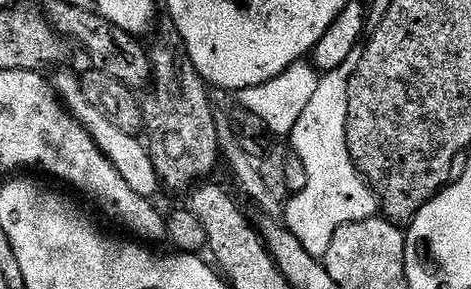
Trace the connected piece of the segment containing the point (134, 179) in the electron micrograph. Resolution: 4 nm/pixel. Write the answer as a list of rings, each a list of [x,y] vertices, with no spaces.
[[[60,69],[55,72],[57,75],[56,79],[54,78],[54,86],[57,95],[60,96],[76,120],[92,134],[92,140],[99,145],[102,153],[114,165],[114,169],[118,169],[118,173],[122,173],[126,185],[130,185],[130,189],[134,189],[134,193],[138,193],[143,199],[156,197],[156,194],[162,191],[162,184],[159,173],[154,169],[154,161],[150,157],[147,146],[143,142],[140,144],[141,140],[137,136],[122,133],[122,129],[110,125],[110,121],[106,121],[106,117],[102,117],[102,113],[98,113],[98,109],[94,109],[94,105],[90,105],[90,101],[86,101],[80,88],[79,78],[64,70],[68,69]]]

